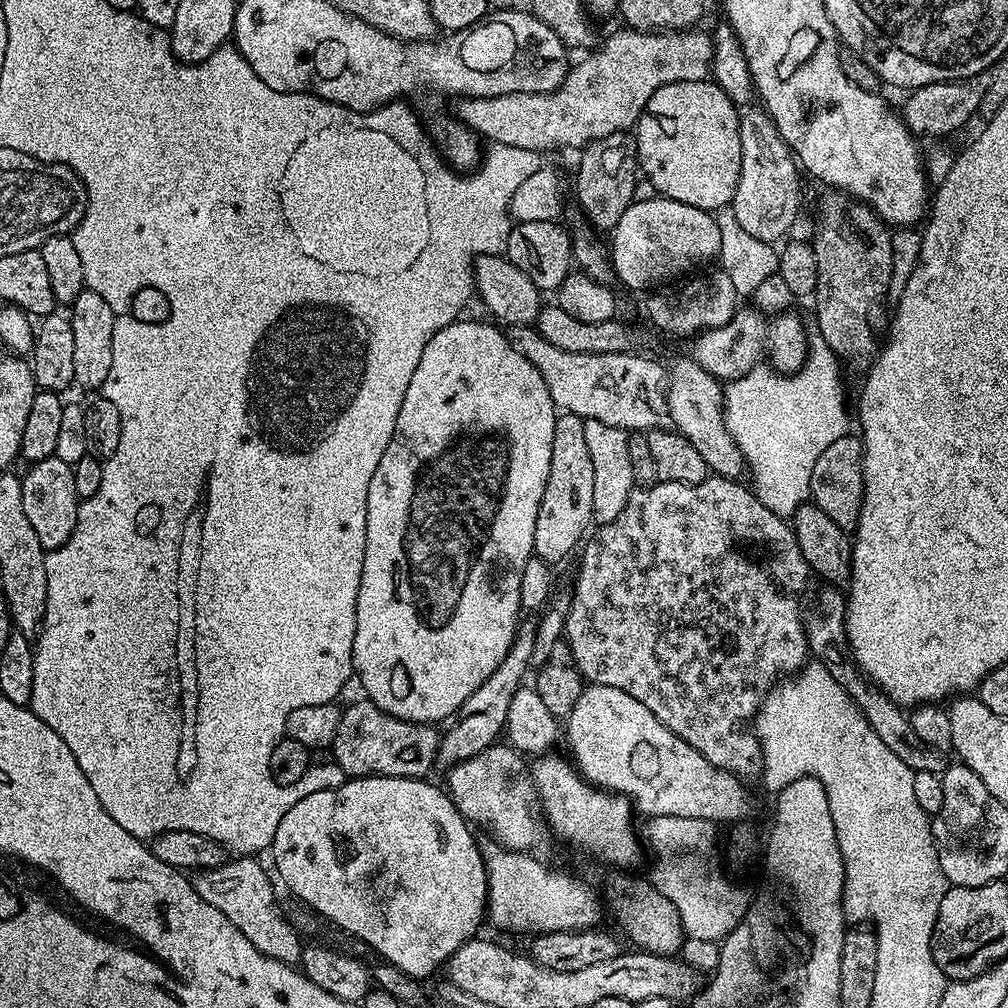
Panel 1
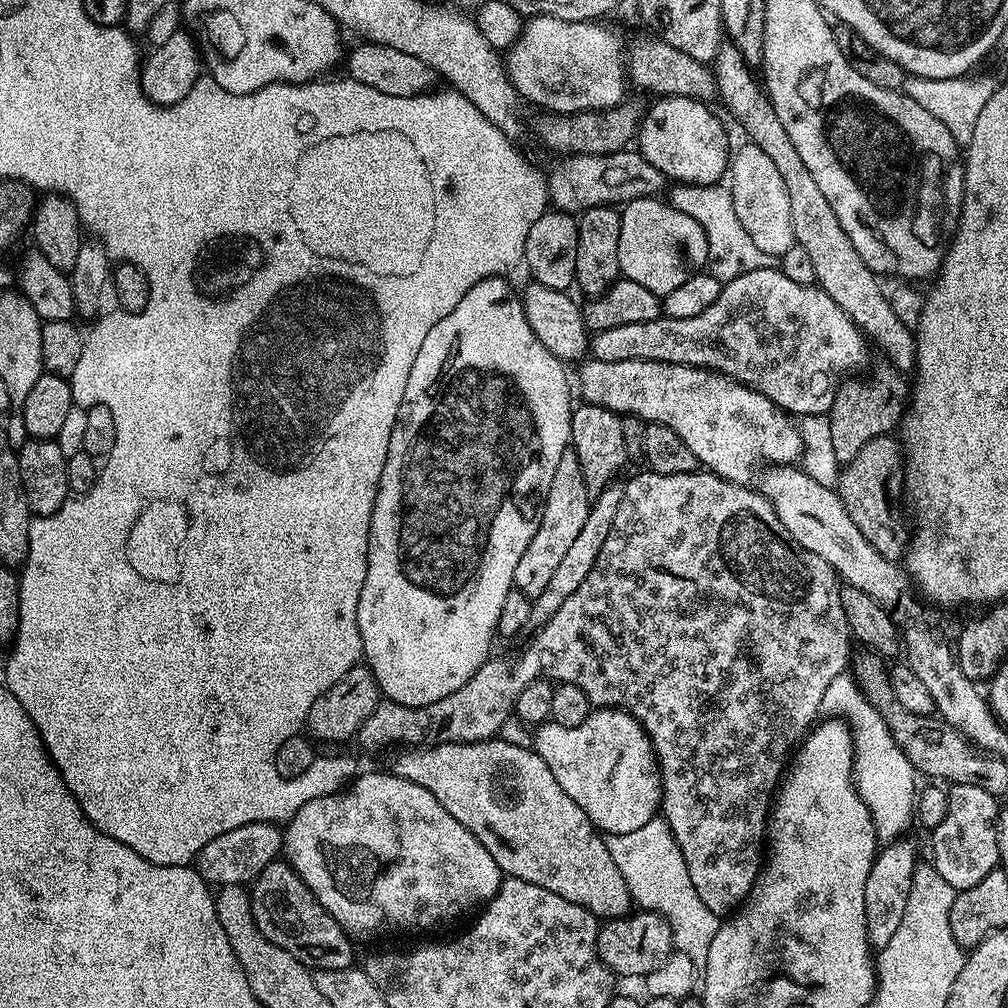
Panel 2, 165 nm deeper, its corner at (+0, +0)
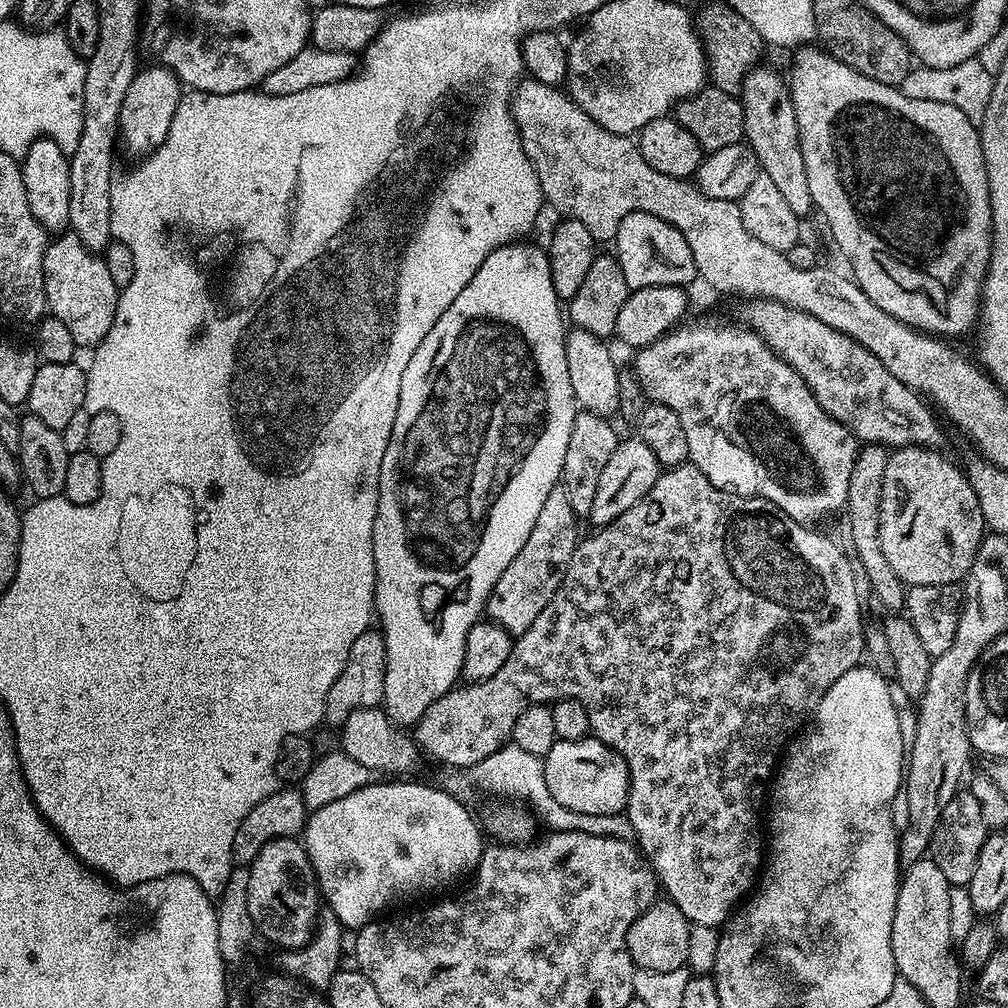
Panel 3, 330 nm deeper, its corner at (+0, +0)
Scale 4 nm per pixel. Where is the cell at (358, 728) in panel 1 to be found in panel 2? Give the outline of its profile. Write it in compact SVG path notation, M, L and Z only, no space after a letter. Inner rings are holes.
M651 470L643 471L638 473L637 476L630 477L624 484L622 506L618 506L618 515L614 517L614 526L610 526L610 534L606 538L606 543L602 545L602 554L598 554L598 558L594 562L594 570L590 570L590 574L586 574L582 586L578 586L578 590L574 590L574 594L570 594L570 598L566 598L566 602L562 602L562 606L558 606L558 614L554 614L554 618L550 618L545 624L541 624L535 629L536 637L513 660L489 658L474 674L474 678L470 678L470 682L466 682L466 686L460 687L459 690L454 690L454 694L446 694L446 698L438 698L438 702L430 702L430 706L402 706L393 700L387 698L381 699L379 706L374 710L374 714L370 714L370 718L366 718L366 722L362 722L358 733L358 741L360 740L361 746L368 752L376 752L379 748L388 748L391 744L400 744L396 746L407 746L408 748L435 748L437 744L473 744L474 742L482 742L483 740L499 737L500 728L508 721L508 717L513 715L513 708L515 703L518 702L520 693L526 689L526 686L530 682L543 677L556 684L573 684L574 686L578 686L578 690L582 690L582 694L586 694L586 698L592 705L629 712L646 730L646 734L650 738L652 749L656 755L656 764L660 767L660 812L662 813L662 818L670 826L670 830L682 850L682 858L686 858L686 870L690 870L690 882L694 882L694 886L698 890L698 898L702 898L702 902L706 902L708 909L716 916L724 918L729 914L735 913L736 909L747 900L753 886L756 885L756 878L760 875L762 867L762 857L766 852L768 818L770 809L774 803L774 793L786 771L786 765L790 760L790 753L803 741L809 729L817 723L818 717L821 715L822 698L826 695L826 689L830 686L830 682L834 682L834 678L845 675L846 669L850 664L850 655L848 656L848 654L850 648L854 646L854 641L850 626L846 622L846 613L842 611L842 598L840 597L842 581L840 577L837 576L835 570L825 560L818 558L818 554L810 554L810 550L798 546L798 542L794 542L794 538L790 538L790 530L786 530L786 526L782 526L782 522L778 522L778 514L774 510L774 506L761 492L743 484L732 484L729 480L724 480L707 470L697 470L690 474L658 474Z

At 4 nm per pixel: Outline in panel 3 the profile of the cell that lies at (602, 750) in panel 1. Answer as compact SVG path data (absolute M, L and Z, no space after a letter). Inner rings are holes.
M557 740L547 754L544 773L554 802L566 806L566 810L574 810L578 814L619 816L628 807L630 774L626 762L601 740Z

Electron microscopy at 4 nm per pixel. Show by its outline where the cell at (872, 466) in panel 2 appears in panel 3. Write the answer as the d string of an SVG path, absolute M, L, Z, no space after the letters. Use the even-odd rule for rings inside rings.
M936 448L895 449L886 462L886 474L882 474L882 506L880 507L880 541L894 574L906 586L959 585L967 577L976 560L980 543L986 535L982 518L982 506L978 506L978 494L970 486L965 469L947 460Z

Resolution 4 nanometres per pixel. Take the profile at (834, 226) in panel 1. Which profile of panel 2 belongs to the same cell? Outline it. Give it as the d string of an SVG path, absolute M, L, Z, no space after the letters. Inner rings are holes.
M880 362L873 370L869 384L848 382L836 393L827 418L837 464L849 464L854 458L858 458L858 450L862 450L866 442L895 433L901 427L910 403L910 384L904 380L907 380L905 373L899 372L892 364Z

